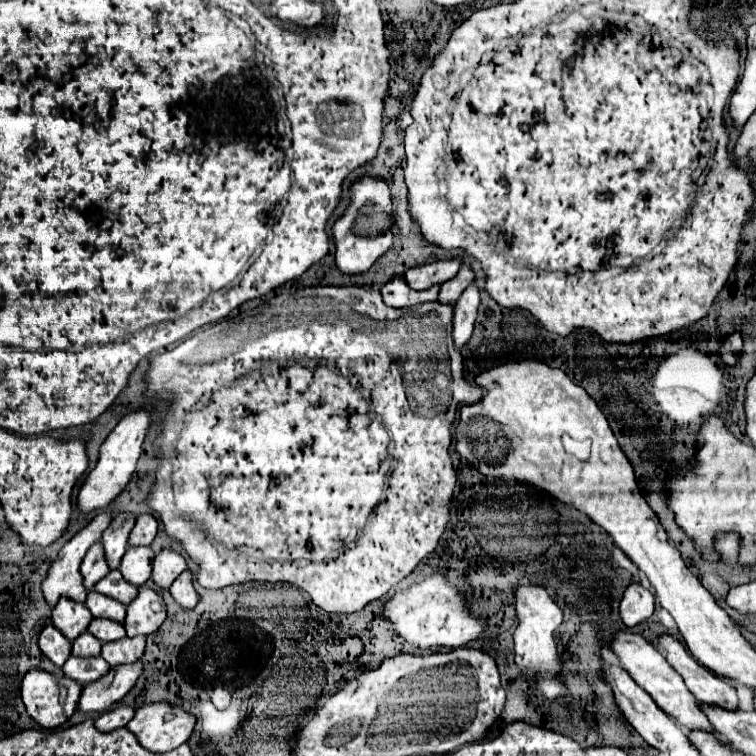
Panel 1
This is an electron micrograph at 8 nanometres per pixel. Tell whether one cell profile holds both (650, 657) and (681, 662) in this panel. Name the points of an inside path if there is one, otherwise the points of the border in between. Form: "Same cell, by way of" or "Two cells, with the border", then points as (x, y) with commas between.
Two cells, with the border (657, 647), (666, 657), (668, 664), (684, 679), (686, 688), (690, 689), (690, 692), (699, 703)

